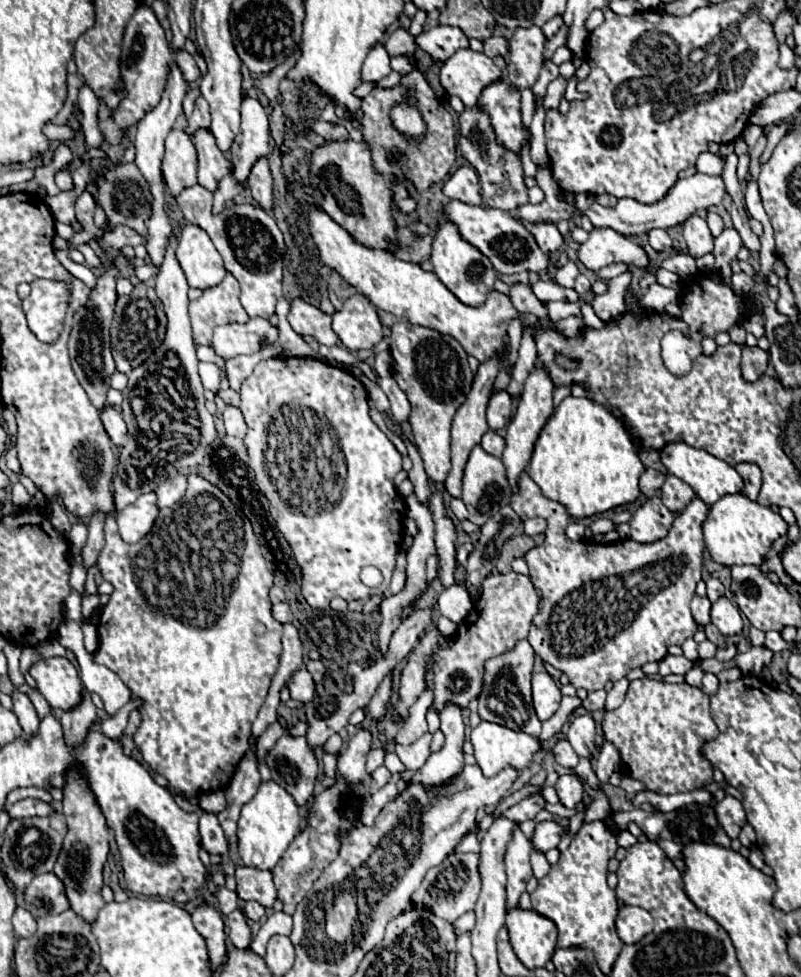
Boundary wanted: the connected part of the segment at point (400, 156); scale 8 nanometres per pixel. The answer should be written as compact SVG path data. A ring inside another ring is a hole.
M413 71L411 75L407 75L407 79L401 79L401 85L395 89L373 89L365 97L365 103L373 103L373 123L365 121L365 129L361 133L367 139L367 143L371 143L371 153L375 155L375 167L379 167L379 171L383 171L383 175L405 177L407 181L411 181L417 187L417 191L425 191L427 187L431 187L447 177L449 169L455 163L457 129L455 129L453 117L437 101L433 89L429 87L429 83L425 81L421 71ZM405 87L413 89L413 101L423 111L423 117L427 123L427 135L419 147L407 143L407 139L403 139L403 135L395 135L395 129L391 127L391 121L389 121L391 103L403 99Z

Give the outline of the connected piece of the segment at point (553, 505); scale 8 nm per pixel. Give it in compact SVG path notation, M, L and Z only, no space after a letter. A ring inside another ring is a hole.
M525 471L519 475L517 491L511 495L511 507L523 519L547 519L545 543L533 547L525 555L529 577L537 593L541 595L539 613L533 619L529 643L545 663L561 669L571 679L571 685L575 685L577 689L603 689L607 681L623 679L633 667L641 667L649 661L661 661L671 645L683 645L683 641L693 637L693 633L699 629L691 615L689 603L695 595L695 585L701 581L705 551L703 523L709 515L709 505L701 497L695 497L683 511L675 513L669 533L655 543L619 539L615 543L587 545L585 541L567 539L565 529L571 519L565 505L545 497L537 483Z

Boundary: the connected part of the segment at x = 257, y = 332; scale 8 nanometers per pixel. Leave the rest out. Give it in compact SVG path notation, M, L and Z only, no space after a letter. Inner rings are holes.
M249 319L245 325L239 325L239 323L229 323L229 325L219 325L215 327L215 333L213 333L213 341L211 341L211 347L213 351L223 357L225 361L237 357L237 355L251 355L259 349L259 339L261 337L267 337L267 341L277 341L277 329L267 321L267 319Z

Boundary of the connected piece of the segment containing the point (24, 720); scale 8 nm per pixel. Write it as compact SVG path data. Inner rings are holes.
M15 689L11 693L11 697L13 697L13 713L19 719L19 723L23 727L23 733L25 735L33 735L37 731L37 727L39 727L39 715L37 715L37 711L35 711L29 695Z

